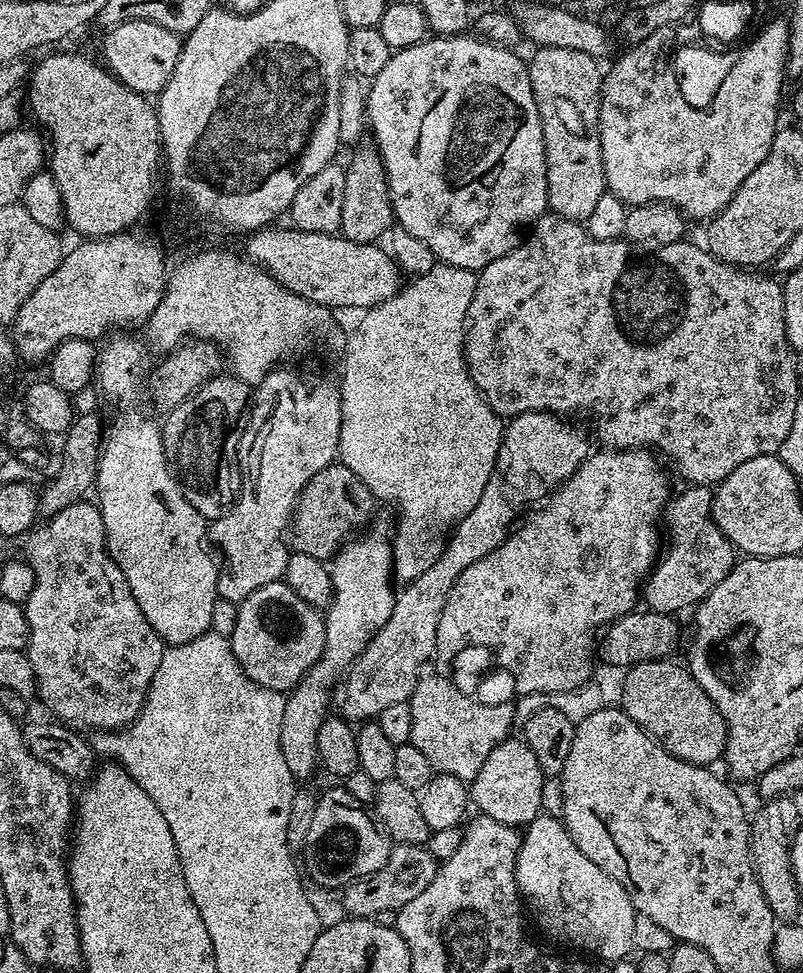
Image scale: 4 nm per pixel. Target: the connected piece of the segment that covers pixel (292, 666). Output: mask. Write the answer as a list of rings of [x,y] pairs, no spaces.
[[[283,582],[254,590],[238,604],[238,622],[230,638],[232,653],[255,684],[275,692],[289,693],[324,652],[324,617]]]

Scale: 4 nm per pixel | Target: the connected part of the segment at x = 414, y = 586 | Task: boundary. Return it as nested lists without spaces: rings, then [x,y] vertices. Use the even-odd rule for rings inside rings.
[[[521,412],[509,420],[512,421],[507,421],[504,435],[500,438],[496,465],[486,482],[486,490],[482,490],[482,498],[478,498],[478,506],[474,506],[466,518],[456,523],[438,562],[434,562],[430,570],[418,574],[418,578],[407,581],[401,587],[404,588],[401,592],[399,589],[390,618],[386,618],[386,626],[378,630],[376,637],[364,647],[352,667],[347,669],[348,697],[344,700],[343,715],[349,721],[371,721],[389,706],[407,704],[412,699],[414,686],[422,675],[420,667],[433,659],[444,603],[462,570],[486,558],[486,554],[501,544],[506,529],[516,516],[516,508],[527,509],[543,501],[565,480],[570,479],[574,470],[578,470],[578,466],[582,466],[584,459],[590,455],[590,448],[584,445],[583,434],[571,428],[564,421],[567,419],[559,415]]]

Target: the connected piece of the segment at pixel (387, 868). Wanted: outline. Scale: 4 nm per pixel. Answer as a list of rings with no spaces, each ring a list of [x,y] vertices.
[[[393,844],[382,870],[346,885],[339,893],[340,904],[352,918],[374,918],[382,914],[382,910],[397,913],[402,906],[406,906],[406,902],[410,902],[410,898],[418,898],[418,894],[434,882],[437,867],[438,861],[428,853],[425,845]]]

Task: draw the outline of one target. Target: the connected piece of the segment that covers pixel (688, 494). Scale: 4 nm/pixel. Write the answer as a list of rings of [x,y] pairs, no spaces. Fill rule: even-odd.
[[[693,484],[685,487],[685,492],[680,492],[671,497],[668,507],[662,513],[662,528],[668,531],[668,544],[663,549],[662,555],[657,559],[652,572],[642,585],[642,600],[651,611],[662,612],[665,614],[677,614],[683,608],[691,609],[693,606],[705,600],[730,574],[734,563],[734,549],[732,543],[722,534],[722,530],[712,521],[712,498],[713,489],[707,484]]]

